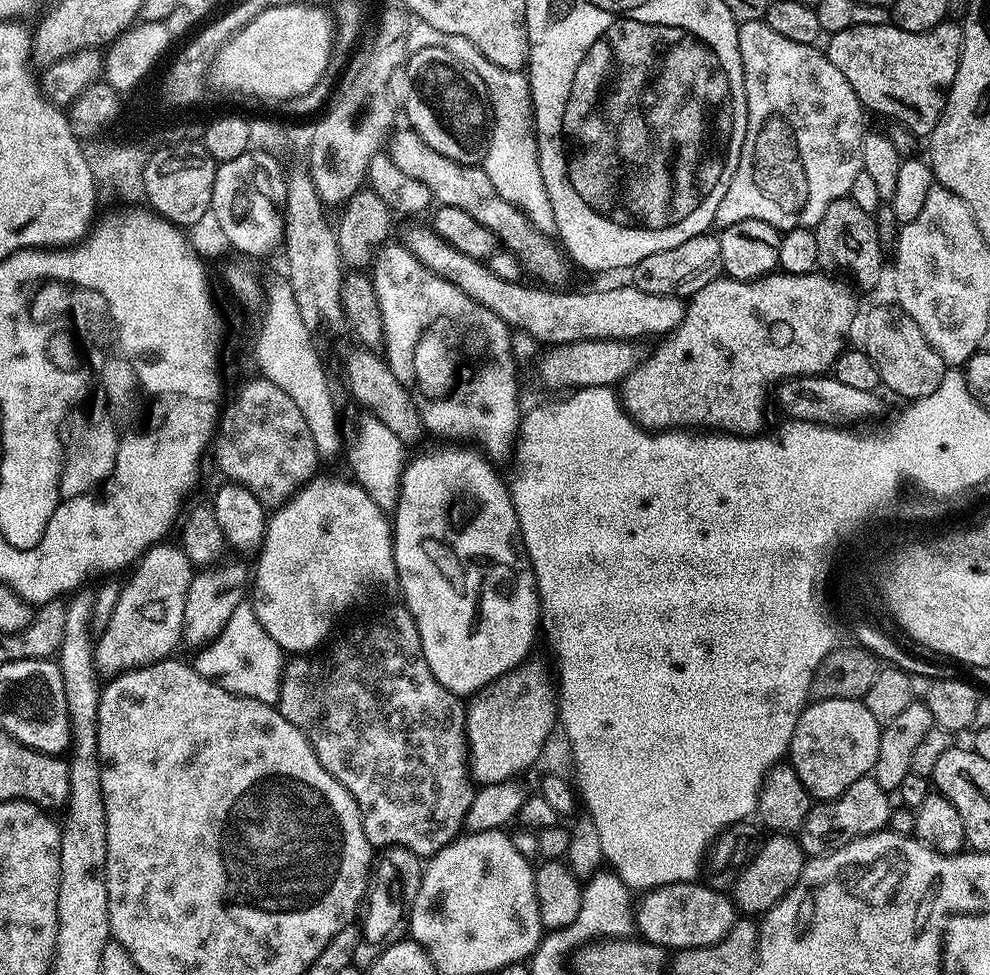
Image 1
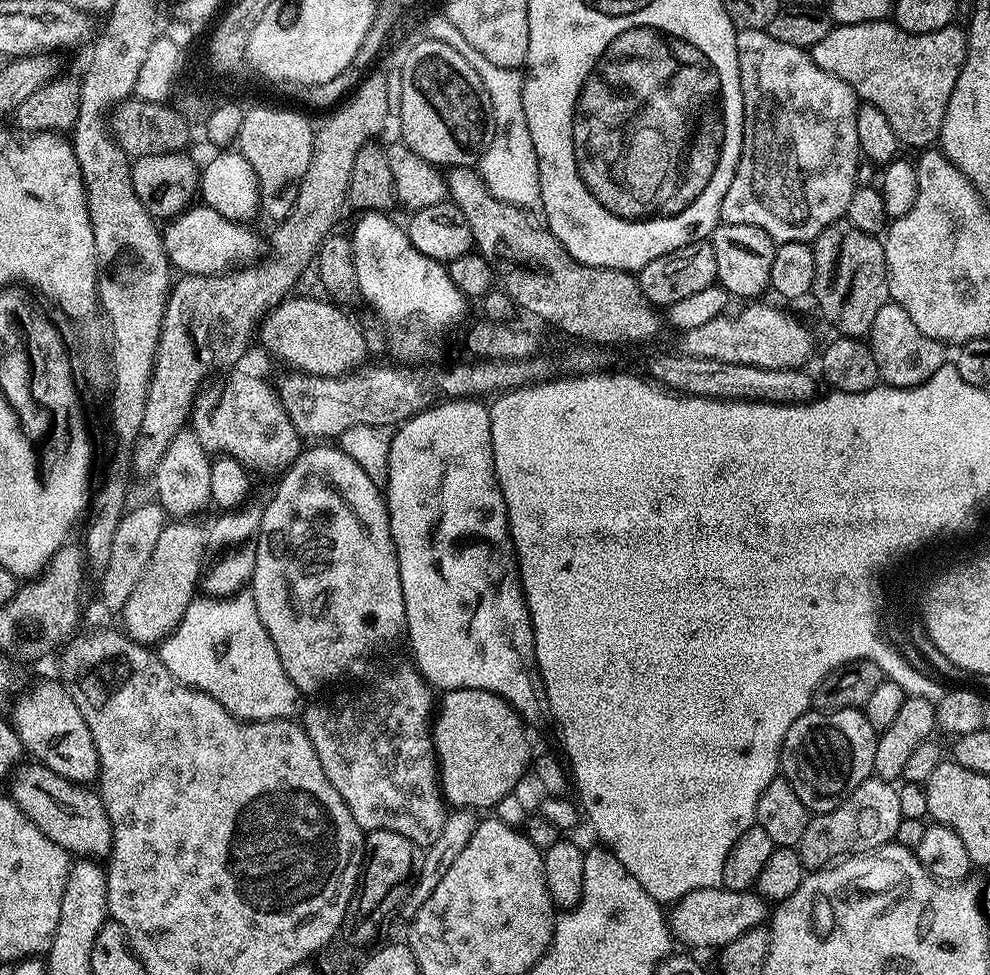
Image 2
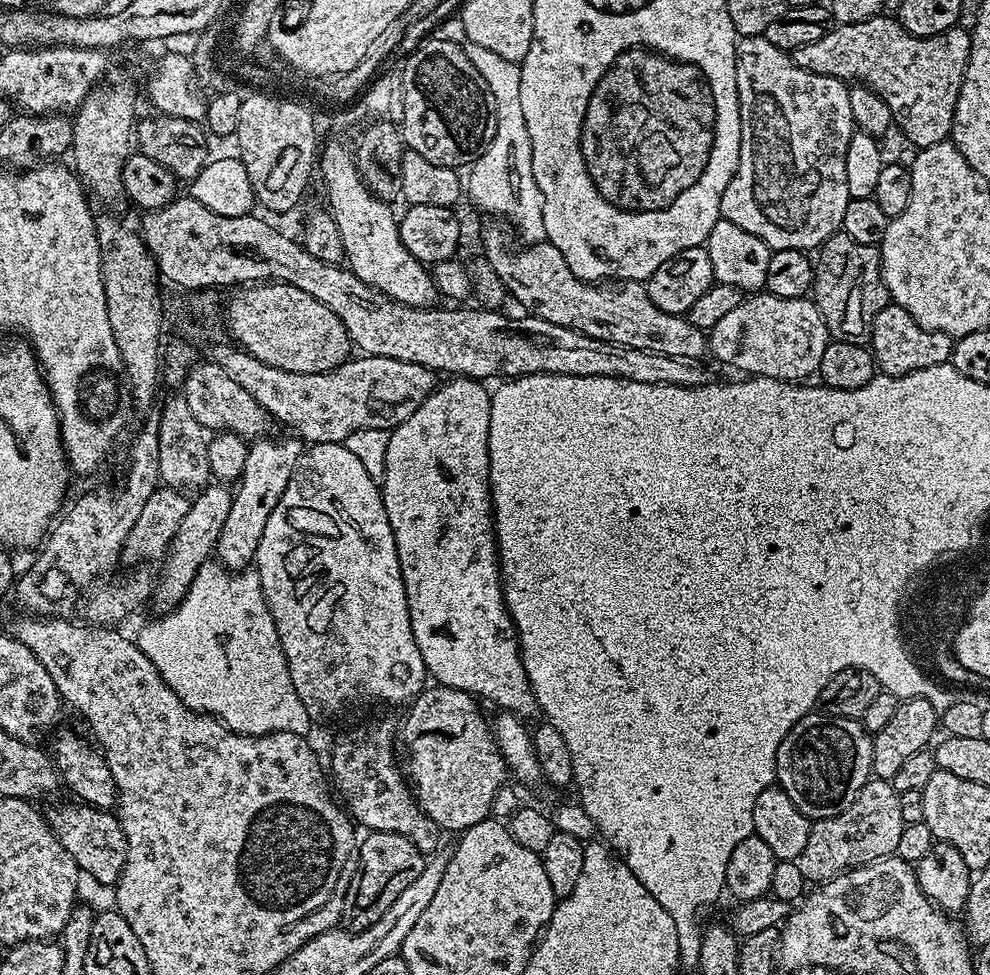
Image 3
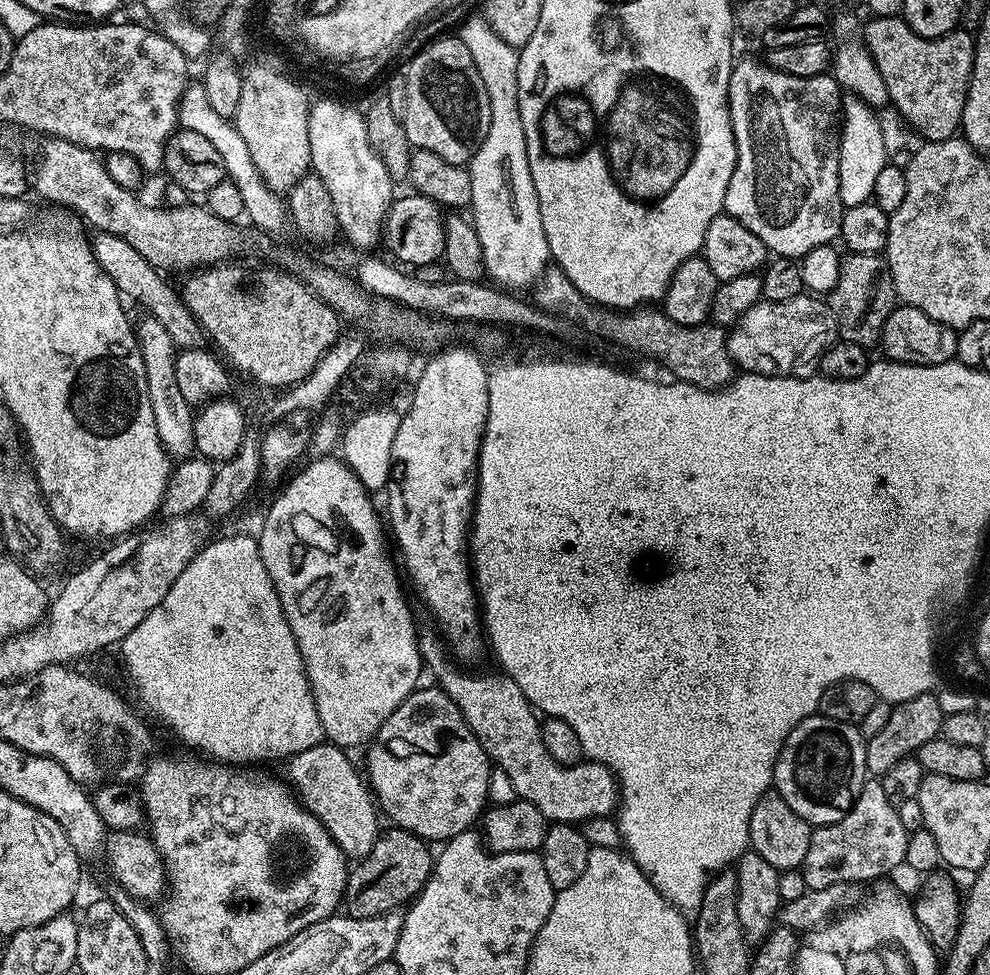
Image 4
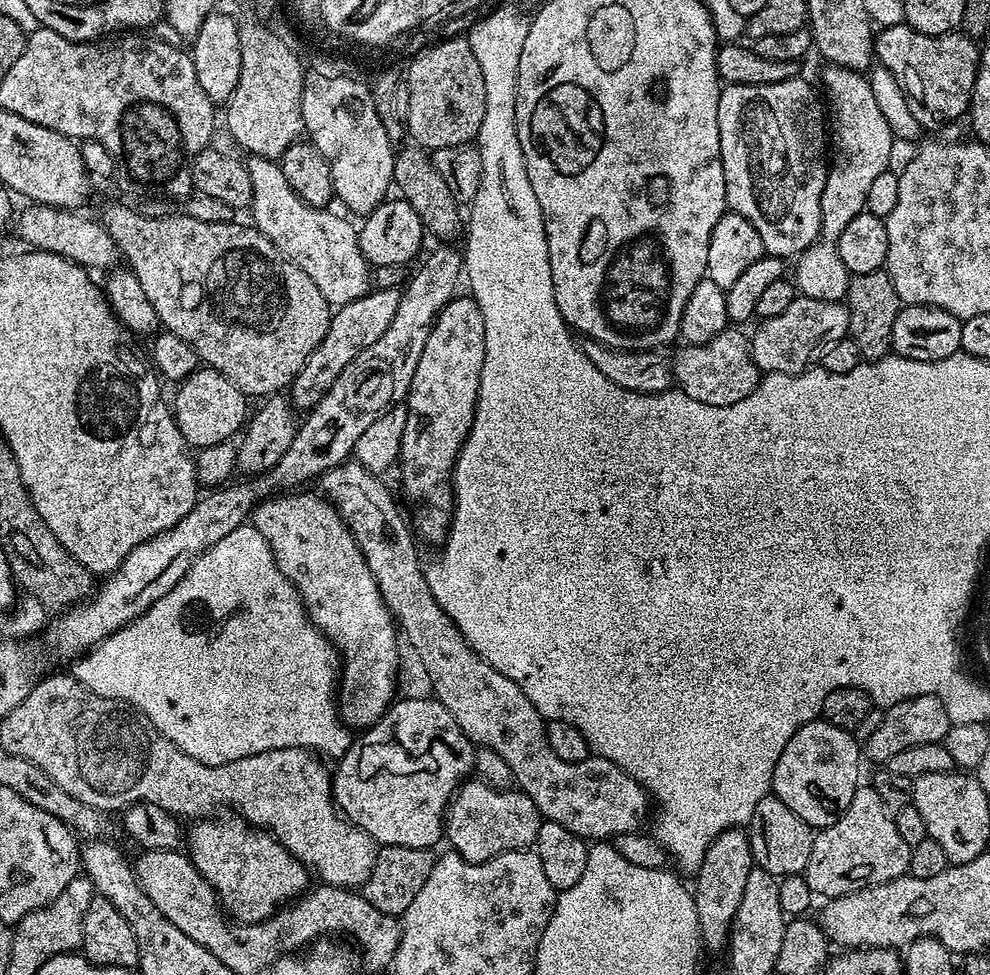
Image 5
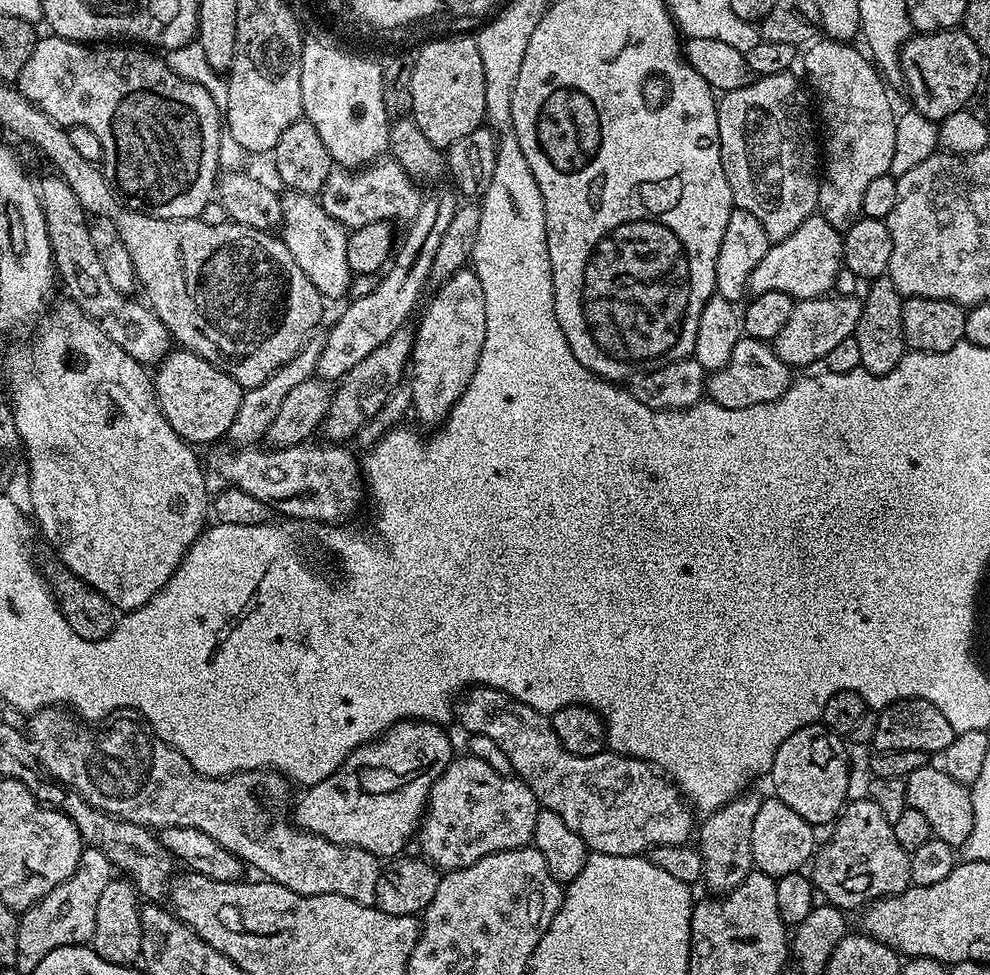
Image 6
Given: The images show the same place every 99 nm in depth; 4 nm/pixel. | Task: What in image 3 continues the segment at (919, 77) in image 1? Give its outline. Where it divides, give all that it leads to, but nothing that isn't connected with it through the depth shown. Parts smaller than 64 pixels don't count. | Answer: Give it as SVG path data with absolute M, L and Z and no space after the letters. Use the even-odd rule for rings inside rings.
M881 14L870 18L868 21L855 22L853 25L836 24L830 31L828 31L822 38L818 38L818 42L810 42L810 46L802 46L795 49L791 53L791 58L794 63L803 68L808 68L812 72L818 74L826 74L833 76L845 82L855 82L857 85L874 90L874 94L878 94L878 98L882 98L882 102L886 102L886 106L890 106L890 114L892 115L892 123L905 136L904 140L909 145L917 149L925 148L926 146L934 146L938 142L949 139L952 135L952 123L954 122L954 106L958 102L958 94L962 90L962 82L966 74L966 66L970 58L970 50L972 49L972 38L969 29L962 27L954 27L946 30L937 36L915 36L904 29L899 19L888 17L888 14Z

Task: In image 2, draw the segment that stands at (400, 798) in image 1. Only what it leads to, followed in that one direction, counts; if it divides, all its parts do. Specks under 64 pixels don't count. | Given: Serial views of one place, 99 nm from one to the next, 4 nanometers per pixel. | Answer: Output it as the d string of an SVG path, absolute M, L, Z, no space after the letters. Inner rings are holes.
M408 662L408 664L400 664L397 668L390 669L385 676L378 677L357 700L352 700L349 704L342 705L340 709L331 708L328 704L306 705L304 708L304 720L302 719L304 733L308 735L310 742L314 746L314 754L318 754L318 762L322 762L322 770L326 770L326 778L330 778L330 786L334 786L334 790L338 790L338 794L342 794L354 822L358 822L358 826L363 828L365 833L370 833L374 830L390 830L394 834L402 834L402 838L410 838L410 842L419 844L425 850L435 842L438 834L442 834L442 826L446 826L446 818L449 813L449 809L446 807L445 794L442 791L442 772L438 767L437 744L434 739L432 695L434 695L432 685L425 680L415 663Z

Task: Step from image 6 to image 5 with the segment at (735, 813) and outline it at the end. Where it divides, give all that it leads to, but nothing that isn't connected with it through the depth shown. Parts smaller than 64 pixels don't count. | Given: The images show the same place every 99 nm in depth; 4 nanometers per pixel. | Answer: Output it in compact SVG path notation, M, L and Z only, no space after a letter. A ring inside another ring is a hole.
M727 828L712 845L694 873L694 895L698 910L700 938L705 949L723 953L732 935L732 924L736 921L738 906L742 906L742 894L746 894L746 878L750 878L754 867L752 847L748 845L748 833L744 828Z

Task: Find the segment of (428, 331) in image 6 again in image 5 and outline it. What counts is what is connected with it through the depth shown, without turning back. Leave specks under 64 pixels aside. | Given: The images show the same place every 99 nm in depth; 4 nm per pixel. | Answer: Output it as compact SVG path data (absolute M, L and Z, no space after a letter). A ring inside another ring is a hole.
M457 295L436 315L436 322L430 330L430 338L426 338L426 346L418 358L418 370L414 370L414 382L406 397L408 417L398 459L400 476L404 479L404 492L416 503L415 531L421 541L429 540L436 546L443 545L450 531L454 507L452 471L456 469L456 459L460 457L464 440L468 437L468 431L472 429L480 385L480 371L485 358L486 338L482 310L471 295Z

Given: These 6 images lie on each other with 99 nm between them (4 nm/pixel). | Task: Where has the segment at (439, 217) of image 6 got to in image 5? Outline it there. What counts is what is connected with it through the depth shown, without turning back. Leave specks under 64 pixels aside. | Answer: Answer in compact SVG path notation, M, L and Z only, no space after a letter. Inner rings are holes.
M377 288L356 301L337 307L331 313L326 336L306 358L306 366L302 366L302 370L289 385L288 396L295 409L302 412L311 410L324 397L326 390L334 386L338 374L342 374L342 370L346 370L346 366L354 362L357 354L366 350L366 346L374 346L374 342L378 342L378 338L386 334L386 326L394 322L394 310L398 310L400 294L400 288Z

